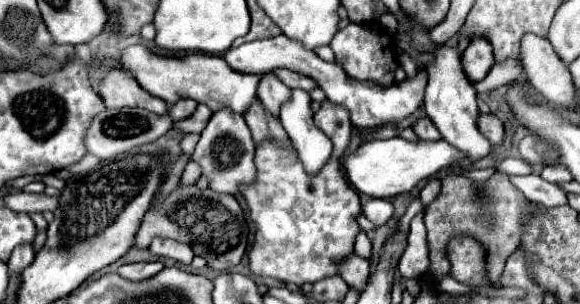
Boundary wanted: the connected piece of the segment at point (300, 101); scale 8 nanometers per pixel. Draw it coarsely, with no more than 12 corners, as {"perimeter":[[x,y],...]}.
{"perimeter":[[291,90],[281,106],[287,130],[309,174],[331,156],[331,140],[315,128],[311,96]]}

